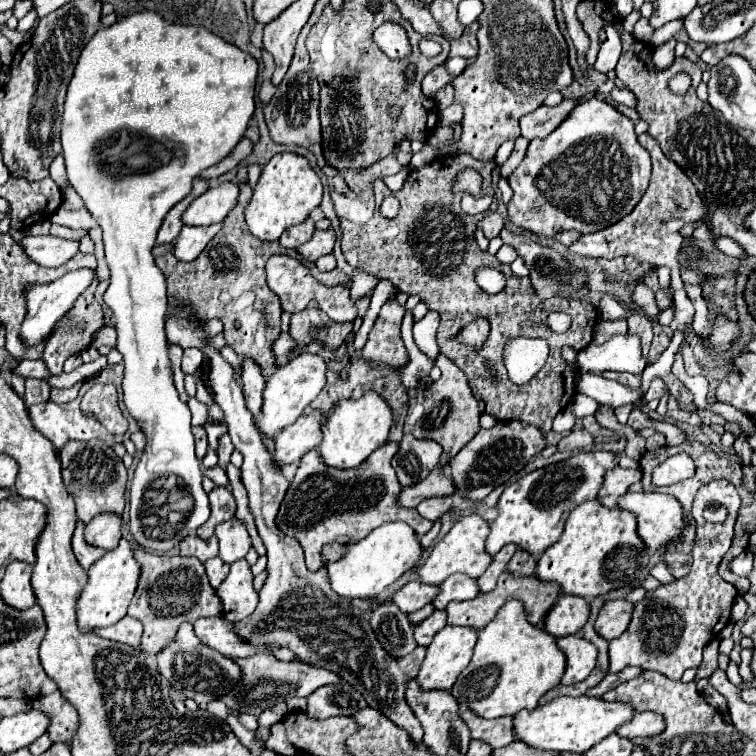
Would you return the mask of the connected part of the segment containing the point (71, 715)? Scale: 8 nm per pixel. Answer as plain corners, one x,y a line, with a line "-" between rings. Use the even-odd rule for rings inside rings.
52,692
48,696
40,696
34,700
34,708
40,712
48,712
50,724
48,724
48,738
52,742
70,742
70,738
76,732
78,714
68,704
68,700
62,698
60,692

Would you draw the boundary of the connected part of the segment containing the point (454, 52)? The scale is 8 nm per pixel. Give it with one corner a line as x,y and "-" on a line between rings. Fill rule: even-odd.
470,24
464,28
462,36
457,40
450,41
450,58
454,56
462,56
466,60
474,58
478,54
478,40
476,40
476,32
478,32
478,24

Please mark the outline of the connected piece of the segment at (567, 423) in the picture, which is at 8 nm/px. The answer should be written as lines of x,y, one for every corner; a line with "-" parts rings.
562,410
562,412
558,412
558,416
554,418
554,430
556,430
556,432
562,432
562,434
570,432
570,430
574,428
574,424
576,424
576,416
574,416
570,410

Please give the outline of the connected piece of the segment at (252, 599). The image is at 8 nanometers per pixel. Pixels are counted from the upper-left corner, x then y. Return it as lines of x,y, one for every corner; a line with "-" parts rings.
238,560
230,566
230,574
220,584
216,594
222,600
222,618
230,624
236,624
254,612
258,592
252,586
252,572
246,560

